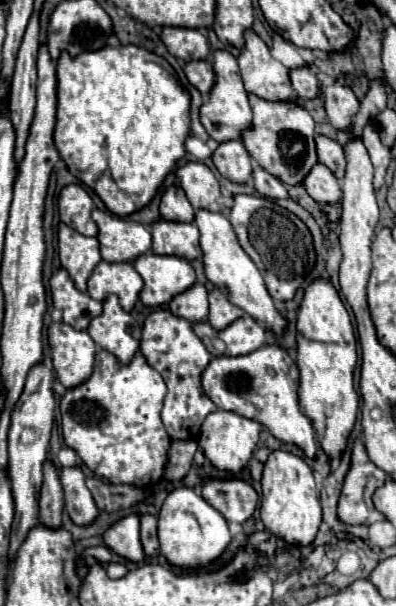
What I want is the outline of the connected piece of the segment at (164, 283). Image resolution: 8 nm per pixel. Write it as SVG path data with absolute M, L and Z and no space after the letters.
M143 253L133 261L135 271L143 279L141 301L147 307L169 303L177 293L183 293L195 283L195 271L187 259L175 255Z

